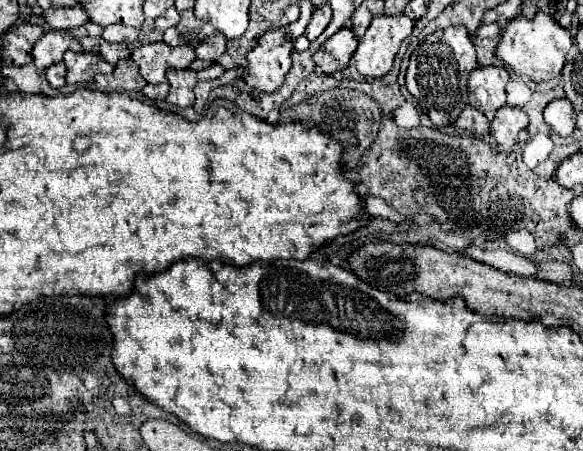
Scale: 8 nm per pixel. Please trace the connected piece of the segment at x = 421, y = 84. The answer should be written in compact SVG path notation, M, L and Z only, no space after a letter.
M450 26L446 30L436 30L426 36L412 52L410 66L406 70L406 88L416 98L424 114L432 120L432 124L446 126L452 124L468 104L466 82L476 66L476 50L466 26Z

